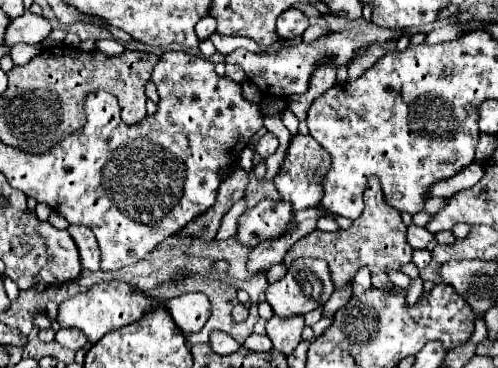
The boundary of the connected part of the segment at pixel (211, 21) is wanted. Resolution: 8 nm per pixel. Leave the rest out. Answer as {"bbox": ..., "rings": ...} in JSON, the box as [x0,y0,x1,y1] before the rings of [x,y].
{"bbox":[195,16,216,39],"rings":[[[206,16],[195,26],[195,32],[200,39],[208,39],[216,31],[216,20],[211,16]]]}

